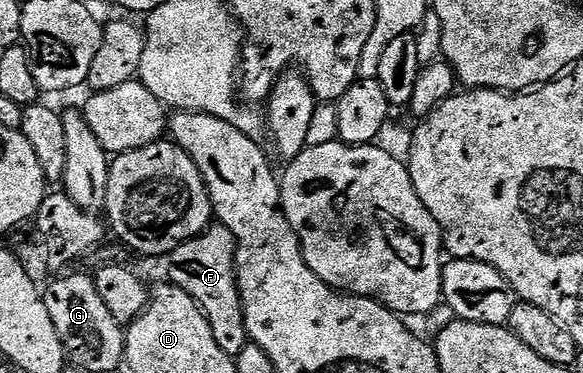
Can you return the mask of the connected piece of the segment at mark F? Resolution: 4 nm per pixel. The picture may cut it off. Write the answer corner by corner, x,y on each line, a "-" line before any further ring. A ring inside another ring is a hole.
212,224
193,240
178,246
167,266
170,285
180,286
203,309
203,315
213,328
213,340
217,340
221,352
238,356
249,344
243,301
239,291
239,279
235,264
235,237
229,228

